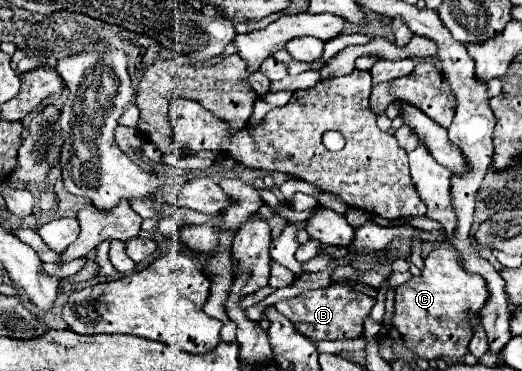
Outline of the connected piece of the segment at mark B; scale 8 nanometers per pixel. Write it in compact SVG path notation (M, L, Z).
M331 284L321 290L307 290L295 298L281 300L275 304L277 312L281 312L295 330L313 342L319 340L343 340L343 338L361 338L363 336L363 318L371 312L375 300L359 294L343 284Z

